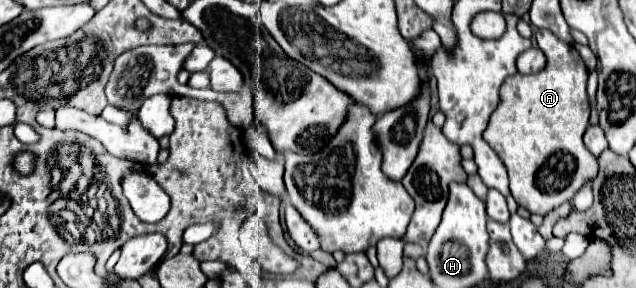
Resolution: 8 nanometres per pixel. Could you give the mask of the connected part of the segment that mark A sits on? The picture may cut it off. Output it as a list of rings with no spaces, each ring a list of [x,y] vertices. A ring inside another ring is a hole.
[[[538,30],[535,38],[548,58],[546,68],[532,76],[506,78],[500,90],[500,104],[490,116],[484,140],[504,162],[518,206],[530,214],[546,216],[598,176],[598,160],[582,142],[590,117],[586,64],[574,44],[558,40],[550,30]]]

